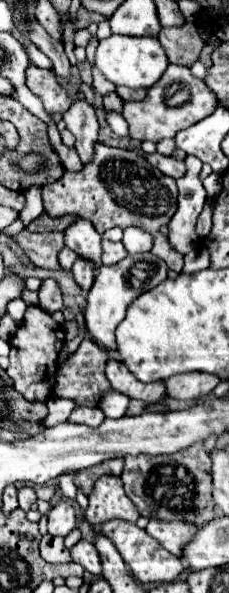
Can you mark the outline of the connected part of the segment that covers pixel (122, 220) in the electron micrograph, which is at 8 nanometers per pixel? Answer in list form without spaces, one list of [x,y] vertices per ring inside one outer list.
[[[95,145],[95,157],[79,173],[65,171],[61,179],[53,185],[43,187],[43,205],[51,217],[65,213],[79,215],[89,219],[97,233],[105,233],[111,227],[139,227],[153,233],[151,253],[161,257],[169,269],[181,271],[183,255],[175,249],[169,249],[167,235],[161,233],[161,227],[167,225],[177,211],[177,185],[175,179],[147,167],[145,157],[135,155],[127,149],[113,149],[107,145]]]

